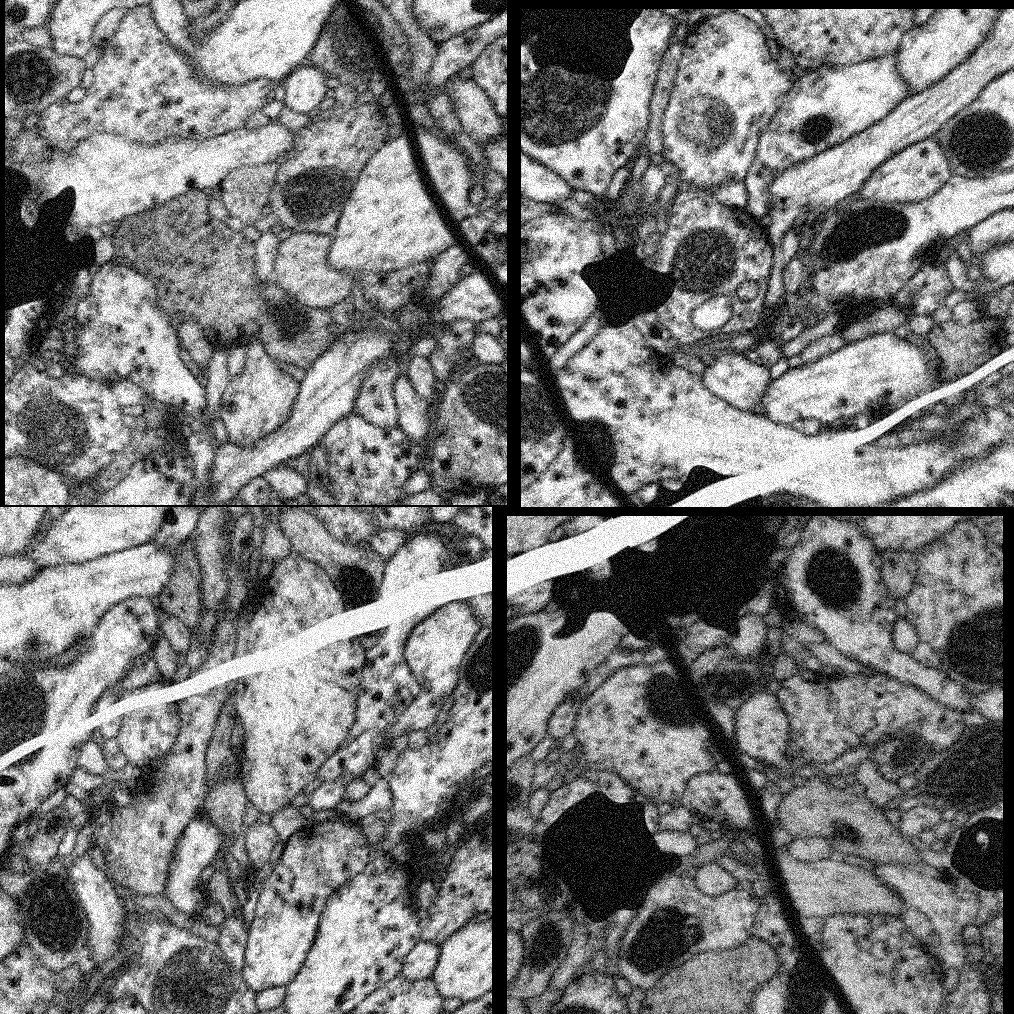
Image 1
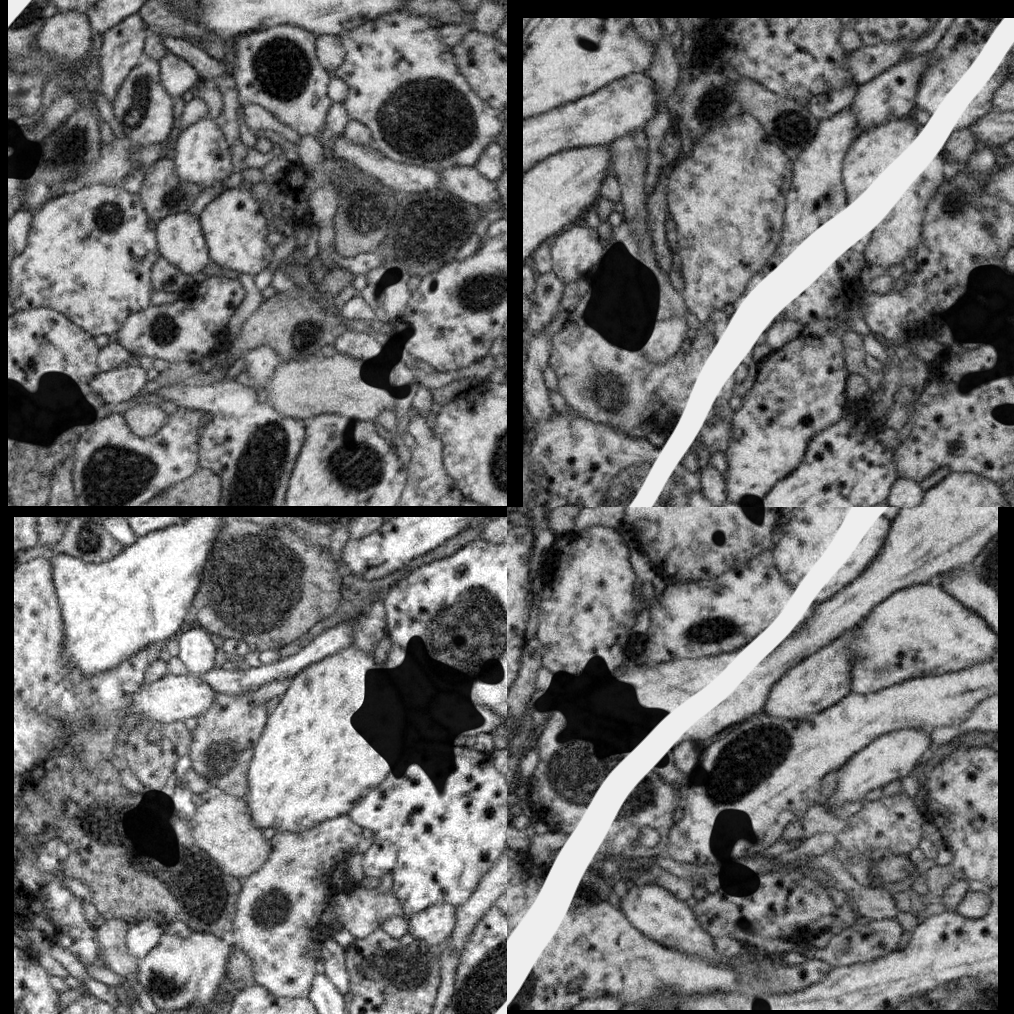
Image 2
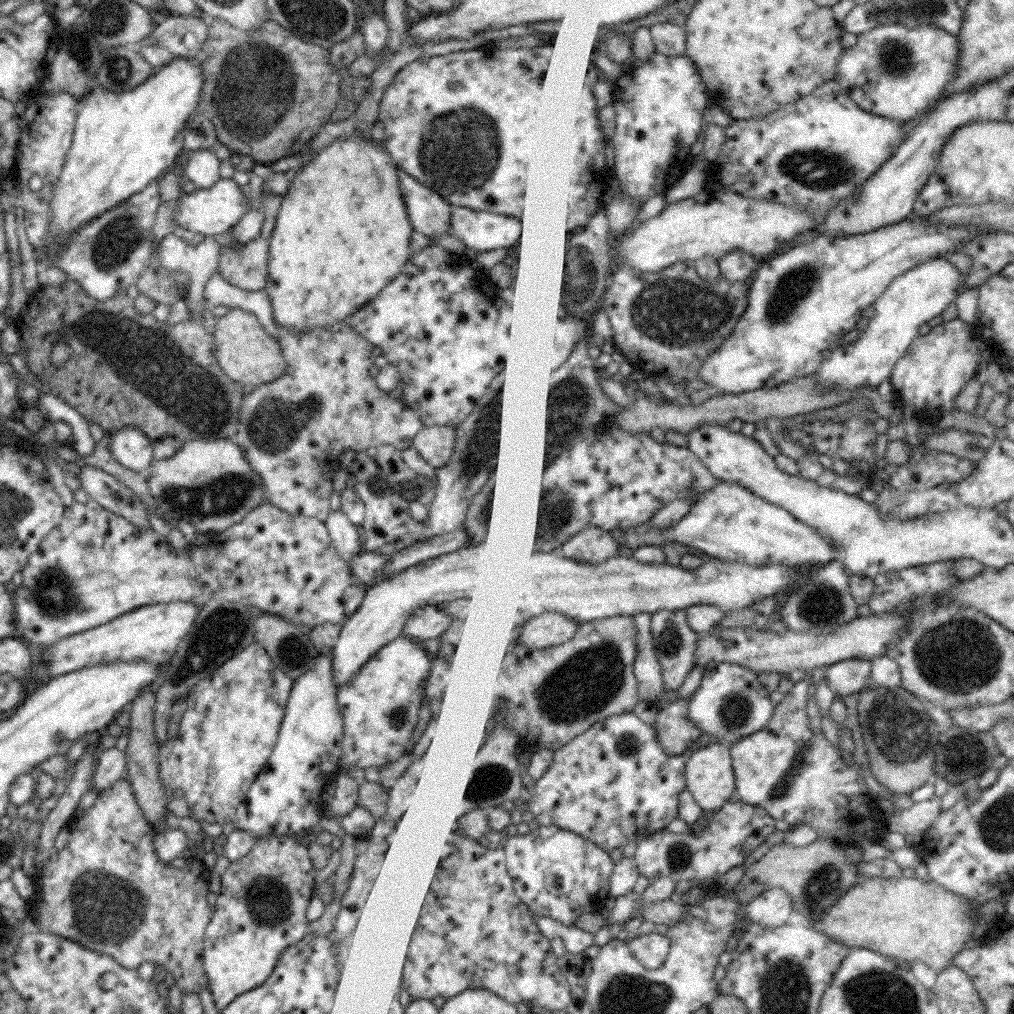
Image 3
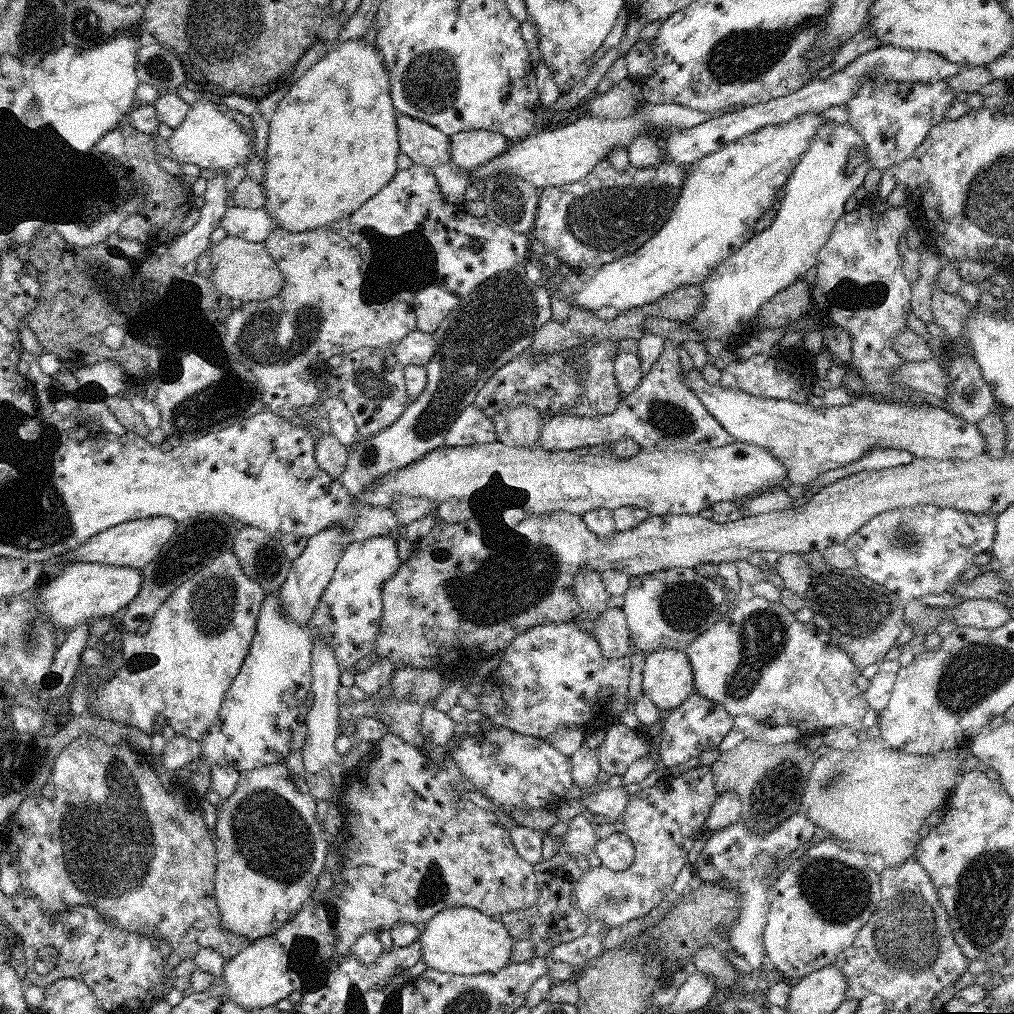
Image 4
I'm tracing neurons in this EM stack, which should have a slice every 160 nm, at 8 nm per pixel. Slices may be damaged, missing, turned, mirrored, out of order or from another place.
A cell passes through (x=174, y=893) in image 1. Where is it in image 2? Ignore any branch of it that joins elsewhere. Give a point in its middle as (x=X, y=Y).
(x=666, y=336)

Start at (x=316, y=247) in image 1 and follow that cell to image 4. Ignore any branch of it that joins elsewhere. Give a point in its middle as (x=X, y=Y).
(x=243, y=271)

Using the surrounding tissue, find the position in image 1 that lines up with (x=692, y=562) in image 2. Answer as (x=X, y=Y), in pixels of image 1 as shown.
(x=825, y=48)

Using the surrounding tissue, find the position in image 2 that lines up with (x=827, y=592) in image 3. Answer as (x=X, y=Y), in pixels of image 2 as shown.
(x=290, y=58)

